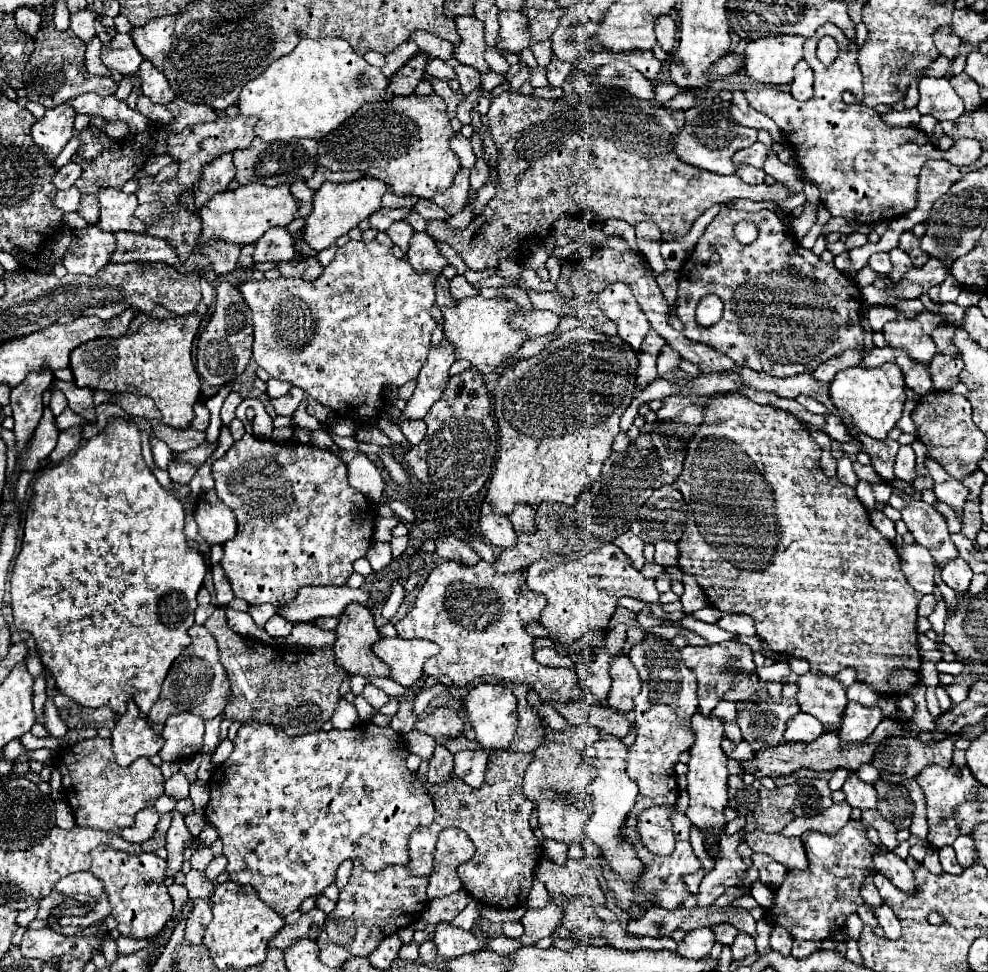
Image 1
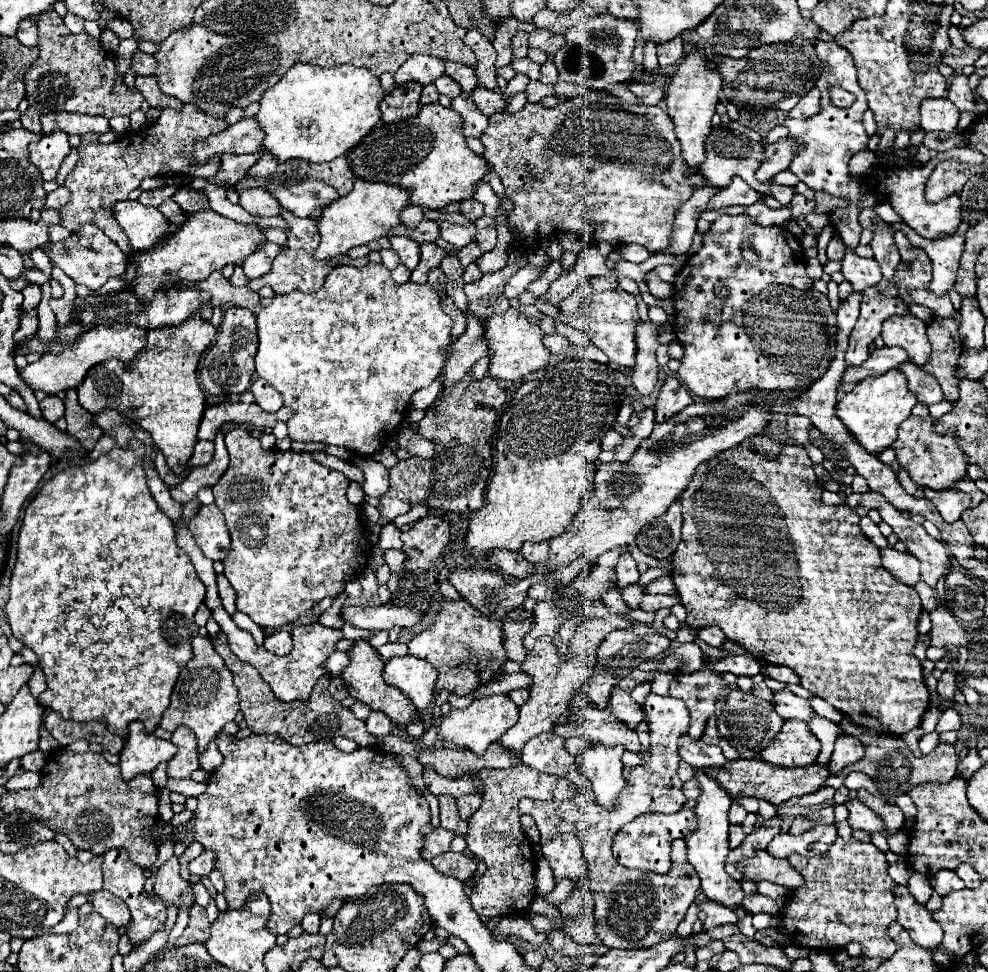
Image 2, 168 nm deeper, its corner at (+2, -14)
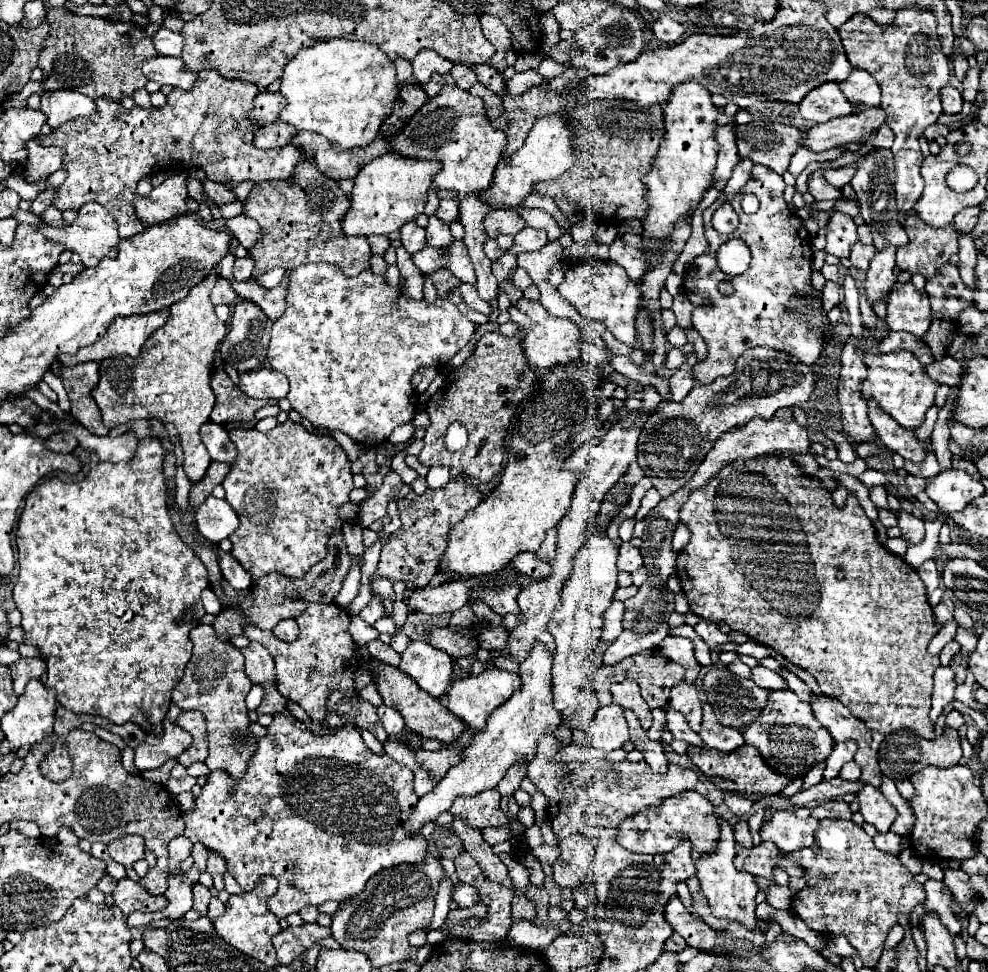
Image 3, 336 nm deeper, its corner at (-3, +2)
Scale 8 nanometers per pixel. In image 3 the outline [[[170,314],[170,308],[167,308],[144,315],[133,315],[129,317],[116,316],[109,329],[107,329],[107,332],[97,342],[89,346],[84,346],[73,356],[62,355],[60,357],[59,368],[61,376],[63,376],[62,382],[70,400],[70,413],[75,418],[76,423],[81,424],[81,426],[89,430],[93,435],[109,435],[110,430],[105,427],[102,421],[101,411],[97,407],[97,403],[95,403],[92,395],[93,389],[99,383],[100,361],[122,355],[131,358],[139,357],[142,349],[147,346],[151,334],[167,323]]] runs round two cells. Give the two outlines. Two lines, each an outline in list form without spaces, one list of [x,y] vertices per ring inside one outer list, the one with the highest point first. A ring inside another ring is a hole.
[[[167,308],[158,312],[152,312],[144,315],[133,315],[129,317],[116,316],[109,326],[109,329],[107,329],[107,332],[105,332],[101,339],[97,340],[97,342],[94,342],[94,344],[84,346],[78,350],[77,354],[73,356],[62,355],[62,357],[60,357],[59,365],[73,367],[77,366],[77,364],[82,364],[85,362],[100,362],[103,359],[122,355],[126,355],[131,358],[137,358],[139,357],[140,353],[142,353],[142,349],[147,346],[151,334],[156,332],[158,328],[161,328],[162,325],[167,323],[170,314],[170,308]]]
[[[85,362],[73,367],[59,365],[59,368],[75,422],[93,435],[109,435],[110,430],[105,427],[101,411],[92,395],[99,383],[100,362]]]

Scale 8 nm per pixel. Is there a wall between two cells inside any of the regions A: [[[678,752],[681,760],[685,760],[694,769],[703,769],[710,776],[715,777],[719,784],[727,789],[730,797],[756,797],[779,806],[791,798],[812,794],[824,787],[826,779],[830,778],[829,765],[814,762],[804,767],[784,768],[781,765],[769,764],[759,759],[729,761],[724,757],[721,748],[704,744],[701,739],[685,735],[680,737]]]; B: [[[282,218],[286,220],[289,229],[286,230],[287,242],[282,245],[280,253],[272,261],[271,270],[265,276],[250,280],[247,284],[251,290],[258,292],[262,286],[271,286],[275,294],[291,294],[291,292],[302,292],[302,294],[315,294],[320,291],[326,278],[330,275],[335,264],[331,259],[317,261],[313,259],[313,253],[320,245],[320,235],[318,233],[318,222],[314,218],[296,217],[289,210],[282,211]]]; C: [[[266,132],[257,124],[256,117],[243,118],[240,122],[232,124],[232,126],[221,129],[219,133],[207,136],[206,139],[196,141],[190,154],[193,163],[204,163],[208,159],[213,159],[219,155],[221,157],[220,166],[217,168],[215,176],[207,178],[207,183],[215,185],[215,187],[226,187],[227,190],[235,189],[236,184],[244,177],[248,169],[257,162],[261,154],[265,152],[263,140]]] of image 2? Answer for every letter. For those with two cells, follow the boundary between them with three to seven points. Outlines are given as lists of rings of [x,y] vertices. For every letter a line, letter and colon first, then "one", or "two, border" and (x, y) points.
A: two, border (728, 760), (724, 767), (702, 768)
B: one
C: two, border (262, 148), (253, 153), (225, 152), (220, 156)

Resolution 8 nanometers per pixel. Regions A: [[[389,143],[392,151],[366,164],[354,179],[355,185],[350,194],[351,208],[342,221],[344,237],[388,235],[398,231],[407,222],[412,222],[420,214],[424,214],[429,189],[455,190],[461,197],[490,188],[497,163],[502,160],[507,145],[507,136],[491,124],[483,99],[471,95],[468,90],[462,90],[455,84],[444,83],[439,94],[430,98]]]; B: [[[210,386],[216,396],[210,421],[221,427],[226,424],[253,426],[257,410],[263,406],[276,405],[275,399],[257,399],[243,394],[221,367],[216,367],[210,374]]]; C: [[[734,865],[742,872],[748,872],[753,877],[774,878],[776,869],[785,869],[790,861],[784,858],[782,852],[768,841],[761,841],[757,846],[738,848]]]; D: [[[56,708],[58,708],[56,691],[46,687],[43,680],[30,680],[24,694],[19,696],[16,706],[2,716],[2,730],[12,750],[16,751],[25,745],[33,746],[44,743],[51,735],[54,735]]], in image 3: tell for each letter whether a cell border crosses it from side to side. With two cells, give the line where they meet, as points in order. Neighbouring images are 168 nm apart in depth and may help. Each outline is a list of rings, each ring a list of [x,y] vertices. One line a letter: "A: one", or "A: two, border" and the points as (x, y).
A: two, border (392, 152), (406, 157), (435, 159), (438, 161), (440, 169), (432, 178), (433, 187)
B: one
C: one
D: one

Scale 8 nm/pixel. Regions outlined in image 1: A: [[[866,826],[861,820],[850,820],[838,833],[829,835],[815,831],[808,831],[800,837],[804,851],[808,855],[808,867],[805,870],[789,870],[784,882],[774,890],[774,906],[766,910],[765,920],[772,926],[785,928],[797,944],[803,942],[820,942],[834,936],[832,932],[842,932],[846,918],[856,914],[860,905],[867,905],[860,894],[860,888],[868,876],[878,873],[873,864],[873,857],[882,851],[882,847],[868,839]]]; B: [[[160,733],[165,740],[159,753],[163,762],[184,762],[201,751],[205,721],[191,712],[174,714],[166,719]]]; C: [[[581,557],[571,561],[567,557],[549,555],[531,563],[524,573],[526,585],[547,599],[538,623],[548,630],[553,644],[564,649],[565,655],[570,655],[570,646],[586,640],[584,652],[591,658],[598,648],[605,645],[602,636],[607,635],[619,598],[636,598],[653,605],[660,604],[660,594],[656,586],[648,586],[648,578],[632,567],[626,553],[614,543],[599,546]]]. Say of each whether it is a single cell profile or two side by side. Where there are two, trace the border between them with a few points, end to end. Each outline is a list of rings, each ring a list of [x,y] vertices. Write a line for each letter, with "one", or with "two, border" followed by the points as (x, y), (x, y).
A: one
B: one
C: one

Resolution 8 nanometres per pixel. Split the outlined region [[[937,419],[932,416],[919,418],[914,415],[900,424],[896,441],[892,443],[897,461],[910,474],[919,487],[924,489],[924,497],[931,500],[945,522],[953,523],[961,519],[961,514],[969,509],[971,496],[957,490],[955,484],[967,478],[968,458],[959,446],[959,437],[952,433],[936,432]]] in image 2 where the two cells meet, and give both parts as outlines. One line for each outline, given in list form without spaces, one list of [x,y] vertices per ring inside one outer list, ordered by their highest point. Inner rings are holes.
[[[914,415],[900,424],[896,441],[892,443],[897,461],[910,474],[919,487],[942,492],[955,487],[957,482],[967,478],[968,458],[959,446],[959,437],[952,433],[936,432],[937,419],[932,416],[919,418]]]
[[[956,487],[946,489],[942,492],[935,492],[932,489],[924,489],[924,497],[931,500],[940,512],[945,522],[953,523],[961,519],[961,514],[969,509],[971,496],[963,494]]]

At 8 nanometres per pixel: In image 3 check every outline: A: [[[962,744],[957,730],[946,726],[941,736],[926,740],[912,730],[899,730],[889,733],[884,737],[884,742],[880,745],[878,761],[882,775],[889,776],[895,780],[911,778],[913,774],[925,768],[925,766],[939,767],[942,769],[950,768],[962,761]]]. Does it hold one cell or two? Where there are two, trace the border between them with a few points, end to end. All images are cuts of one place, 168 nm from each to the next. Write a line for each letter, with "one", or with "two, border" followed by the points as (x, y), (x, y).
A: one

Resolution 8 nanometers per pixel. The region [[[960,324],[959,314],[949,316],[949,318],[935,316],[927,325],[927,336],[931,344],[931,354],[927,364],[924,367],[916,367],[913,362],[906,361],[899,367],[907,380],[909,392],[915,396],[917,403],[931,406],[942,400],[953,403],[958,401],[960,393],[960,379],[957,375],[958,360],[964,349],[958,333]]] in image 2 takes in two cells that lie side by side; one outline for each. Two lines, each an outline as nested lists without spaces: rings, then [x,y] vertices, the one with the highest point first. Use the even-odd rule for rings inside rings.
[[[959,314],[942,318],[935,316],[927,325],[927,336],[931,344],[930,359],[922,370],[938,380],[944,400],[958,401],[959,376],[958,360],[964,349],[958,333],[961,324]]]
[[[906,361],[899,369],[904,374],[909,392],[915,396],[917,403],[931,406],[944,400],[938,380],[922,370],[922,367],[916,367],[913,362]]]

